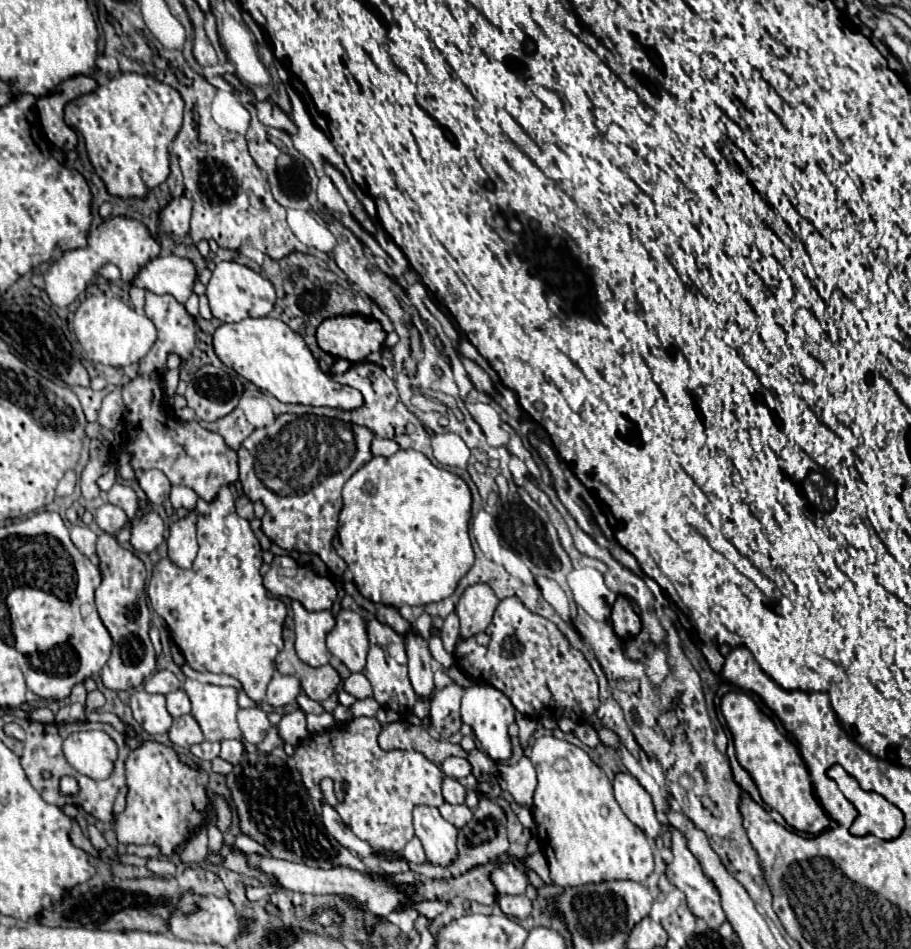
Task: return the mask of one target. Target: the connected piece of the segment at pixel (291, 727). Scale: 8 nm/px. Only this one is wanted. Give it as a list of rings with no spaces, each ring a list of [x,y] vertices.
[[[294,710],[292,714],[282,716],[278,724],[278,736],[284,740],[284,744],[292,744],[292,746],[300,744],[308,736],[306,714],[300,710]]]

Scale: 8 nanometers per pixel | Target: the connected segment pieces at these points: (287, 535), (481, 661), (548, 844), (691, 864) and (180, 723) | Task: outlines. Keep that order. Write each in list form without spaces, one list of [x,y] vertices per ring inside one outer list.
[[[280,414],[274,424],[254,430],[238,448],[238,466],[240,466],[240,482],[244,494],[254,502],[262,500],[266,506],[266,514],[262,518],[264,534],[276,542],[280,548],[302,554],[316,554],[328,566],[328,570],[342,578],[346,572],[346,562],[332,548],[332,536],[338,528],[338,514],[342,508],[342,486],[346,480],[366,462],[372,460],[370,454],[372,432],[368,428],[360,428],[356,424],[344,424],[338,418],[324,418],[314,414]]]
[[[516,596],[512,598],[504,598],[492,618],[492,624],[468,638],[468,640],[458,640],[456,644],[456,666],[470,676],[476,682],[486,682],[492,684],[494,688],[498,688],[500,692],[504,692],[510,702],[514,704],[514,708],[530,718],[542,718],[542,716],[552,716],[556,720],[560,718],[570,718],[574,722],[588,718],[600,704],[598,700],[598,680],[596,674],[592,672],[588,660],[584,658],[584,654],[576,648],[570,646],[570,642],[566,640],[566,636],[558,630],[558,626],[534,612],[530,612]]]
[[[542,736],[534,742],[528,758],[538,774],[532,804],[536,840],[548,860],[552,882],[562,888],[606,880],[644,882],[654,870],[648,838],[620,810],[612,782],[590,756],[570,742]]]
[[[672,826],[668,830],[672,834],[670,850],[674,859],[666,864],[666,876],[678,890],[684,892],[690,912],[696,918],[702,918],[708,928],[716,930],[716,926],[726,920],[720,896],[716,896],[716,888],[712,888],[712,882],[700,872],[700,864],[684,844],[684,836],[680,836],[680,831]]]
[[[190,714],[180,716],[178,720],[174,720],[172,722],[172,728],[168,730],[168,736],[170,736],[170,742],[172,744],[182,746],[182,748],[190,748],[194,744],[204,742],[202,730],[200,730],[198,722]]]

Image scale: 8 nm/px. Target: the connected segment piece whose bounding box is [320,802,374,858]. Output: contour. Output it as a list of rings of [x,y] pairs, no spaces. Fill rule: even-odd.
[[[322,802],[320,804],[320,816],[322,816],[322,822],[326,826],[326,830],[340,842],[344,844],[350,852],[356,852],[358,856],[362,858],[368,858],[368,856],[374,856],[374,850],[364,844],[362,840],[356,840],[356,836],[352,836],[352,830],[340,820],[338,812],[328,804],[328,802]]]

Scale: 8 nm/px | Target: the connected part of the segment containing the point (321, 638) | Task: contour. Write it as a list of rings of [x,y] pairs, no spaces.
[[[292,602],[294,626],[296,626],[296,654],[308,666],[326,666],[330,652],[326,648],[326,636],[332,632],[336,620],[332,612],[308,612],[300,602]]]

